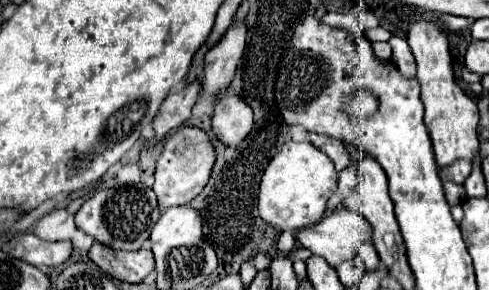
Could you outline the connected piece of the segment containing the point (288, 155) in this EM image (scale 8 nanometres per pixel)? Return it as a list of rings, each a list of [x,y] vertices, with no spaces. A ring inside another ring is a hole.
[[[288,141],[268,163],[258,195],[260,217],[276,227],[278,231],[298,231],[302,227],[314,225],[322,219],[326,211],[326,201],[336,191],[336,169],[328,155],[316,149],[312,143]]]

